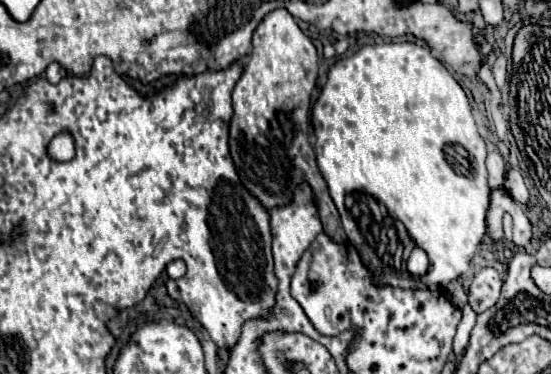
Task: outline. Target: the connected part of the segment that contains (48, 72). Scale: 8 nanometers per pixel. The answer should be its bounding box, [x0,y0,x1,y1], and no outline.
[45,63,67,85]

